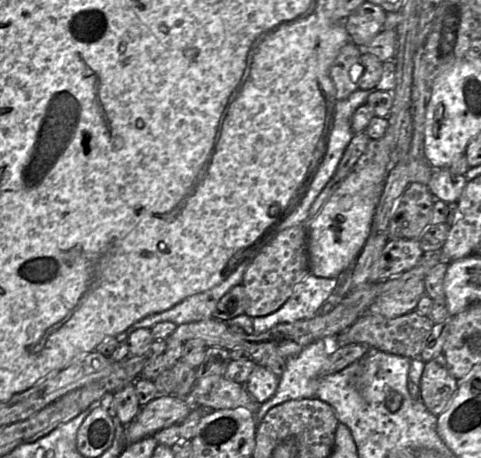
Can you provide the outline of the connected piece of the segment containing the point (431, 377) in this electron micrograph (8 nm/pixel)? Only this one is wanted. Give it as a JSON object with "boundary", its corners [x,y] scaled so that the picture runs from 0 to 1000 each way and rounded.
{"boundary":[[[921,771],[884,793],[875,873],[898,904],[911,910],[927,895],[950,847],[952,830],[936,812]]]}

